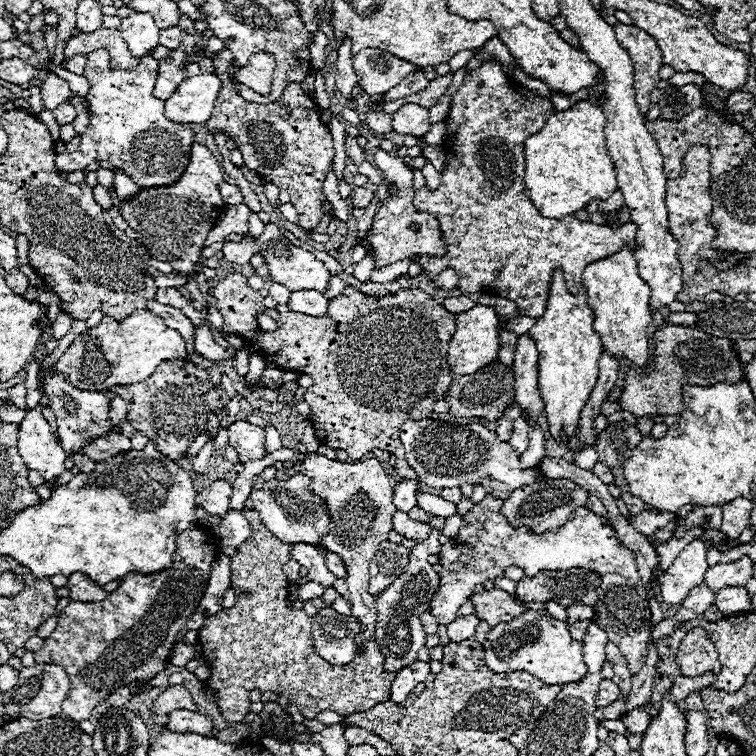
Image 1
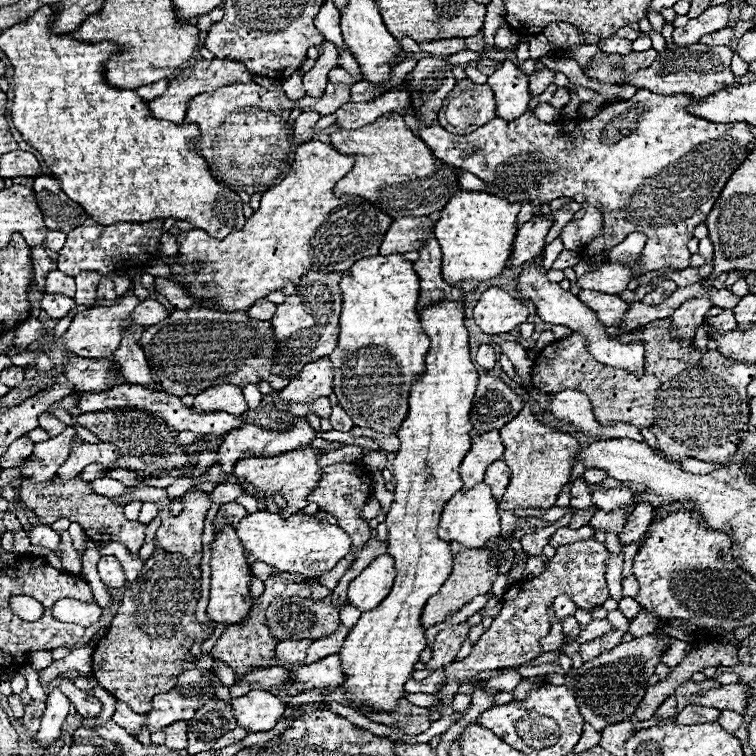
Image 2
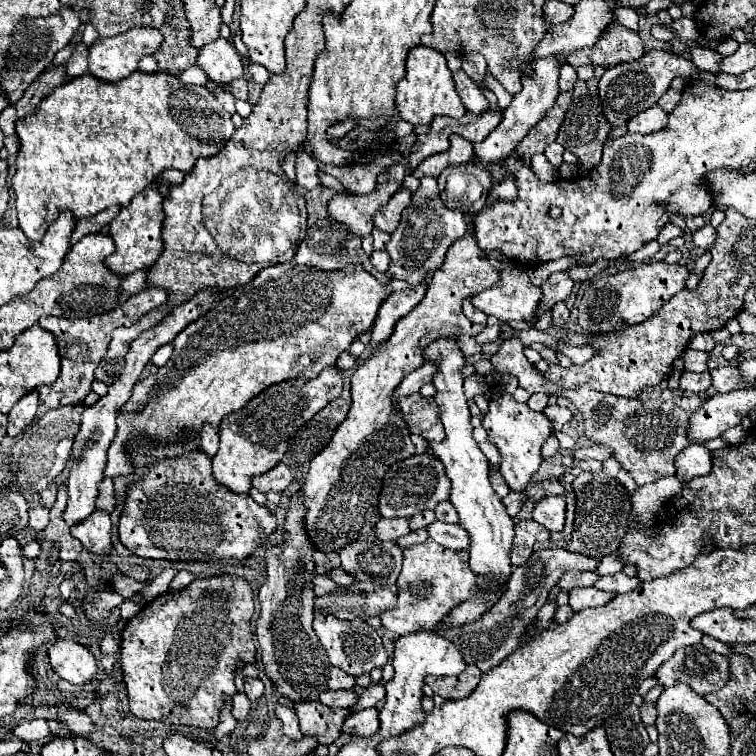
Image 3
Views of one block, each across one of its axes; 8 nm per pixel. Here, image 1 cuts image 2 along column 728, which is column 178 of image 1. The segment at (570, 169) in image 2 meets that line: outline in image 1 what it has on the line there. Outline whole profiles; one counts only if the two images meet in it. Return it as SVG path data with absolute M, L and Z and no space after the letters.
M104 48L94 50L86 54L86 70L84 78L90 82L90 90L86 94L88 108L90 108L90 126L82 134L82 142L76 152L65 154L65 143L62 140L56 141L55 146L55 168L58 172L76 172L86 168L92 162L108 160L112 166L124 170L140 188L150 186L168 186L176 182L182 172L186 170L186 164L190 162L190 146L194 142L192 126L178 126L170 122L164 116L164 102L152 96L156 74L158 74L158 62L156 60L142 60L142 64L132 72L112 72L110 70L110 58Z

